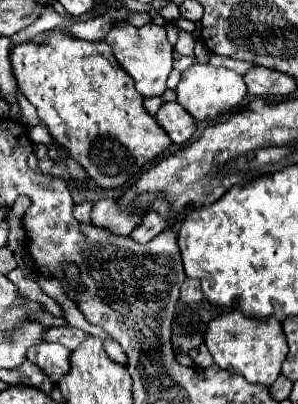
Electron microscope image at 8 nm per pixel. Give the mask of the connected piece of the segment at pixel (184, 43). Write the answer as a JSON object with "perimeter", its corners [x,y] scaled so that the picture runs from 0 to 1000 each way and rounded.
{"perimeter":[[[604,74],[601,104],[587,109],[587,124],[594,124],[601,134],[628,134],[628,139],[654,144],[654,134],[648,134],[648,114],[654,114],[654,99],[648,99],[648,89],[641,89],[634,79]]]}

